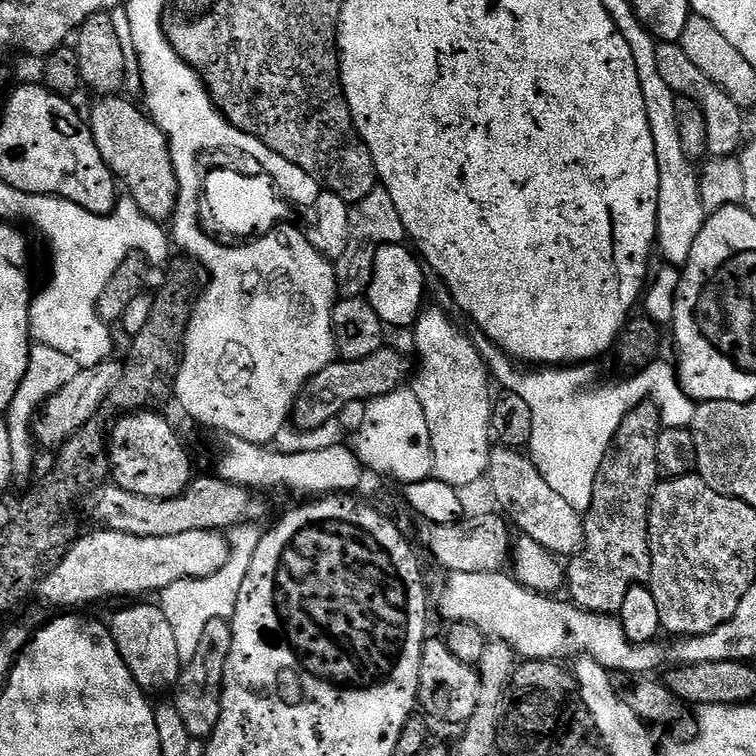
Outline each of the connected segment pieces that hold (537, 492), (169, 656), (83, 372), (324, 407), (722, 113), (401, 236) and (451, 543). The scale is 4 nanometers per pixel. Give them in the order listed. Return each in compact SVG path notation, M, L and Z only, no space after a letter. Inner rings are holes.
M496 446L488 457L486 484L492 487L496 500L500 503L499 511L517 529L521 528L527 539L538 542L547 552L557 558L571 558L584 546L584 517L574 506L561 498L542 478L534 462L523 451L514 448Z
M132 602L129 608L124 608L117 614L113 620L110 620L110 631L114 642L118 646L118 654L122 658L122 662L126 662L126 666L130 670L130 674L134 678L134 682L138 682L138 686L143 688L145 693L164 692L175 689L176 683L180 681L182 665L178 658L178 645L174 639L174 629L170 627L170 621L166 618L166 614L160 609L159 603L140 604L144 602Z
M109 358L92 368L81 368L79 374L67 386L62 386L62 390L58 394L51 396L40 407L36 414L36 421L32 423L35 443L41 449L59 449L60 445L73 436L79 428L86 426L86 422L97 419L98 413L96 411L107 405L108 395L118 382L121 367L119 359L116 361L116 358Z
M388 346L382 347L366 358L344 360L343 362L323 365L304 383L300 393L296 395L296 404L292 408L292 415L290 417L291 423L302 430L314 430L314 426L322 426L326 422L337 419L342 406L350 406L350 402L376 400L379 396L390 394L395 388L401 387L407 381L404 379L408 376L408 364L398 353L391 352L390 348Z
M664 42L659 47L655 49L655 54L658 58L658 68L666 86L670 86L672 92L686 95L694 102L698 102L702 114L706 114L708 156L712 158L735 157L745 143L745 109L740 108L738 102L734 102L734 98L730 98L730 94L726 94L726 90L722 90L722 86L718 86L706 74L702 74L702 70L698 70L698 66L694 66L694 62L690 62L690 58L686 58L679 43Z
M378 186L366 198L351 205L350 214L350 246L346 246L346 254L335 261L336 283L341 297L364 296L367 293L374 274L374 258L378 250L387 244L404 244L406 233L402 214L398 214L398 206L394 206L394 198L382 186Z
M484 512L481 516L468 514L465 515L464 519L453 524L425 523L424 529L420 532L420 540L428 547L429 554L445 568L445 573L490 574L491 572L499 572L505 567L504 563L507 560L509 563L510 553L514 548L514 535L512 536L513 529L510 527L509 521L503 515L493 512Z

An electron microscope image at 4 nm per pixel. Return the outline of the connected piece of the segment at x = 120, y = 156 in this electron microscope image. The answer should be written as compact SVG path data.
M117 94L97 99L90 115L92 137L108 163L108 169L123 187L124 184L128 187L127 195L141 208L142 214L159 222L171 221L180 194L180 183L168 139L143 107L135 108L124 98Z

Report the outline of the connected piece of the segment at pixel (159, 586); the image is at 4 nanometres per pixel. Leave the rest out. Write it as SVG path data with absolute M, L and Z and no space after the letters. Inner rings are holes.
M190 530L190 534L174 534L170 538L134 538L134 534L92 531L96 532L81 535L52 572L40 581L38 595L46 603L68 608L64 610L80 610L83 604L96 604L111 596L140 598L143 592L159 594L179 580L218 574L232 557L228 537L220 530Z

